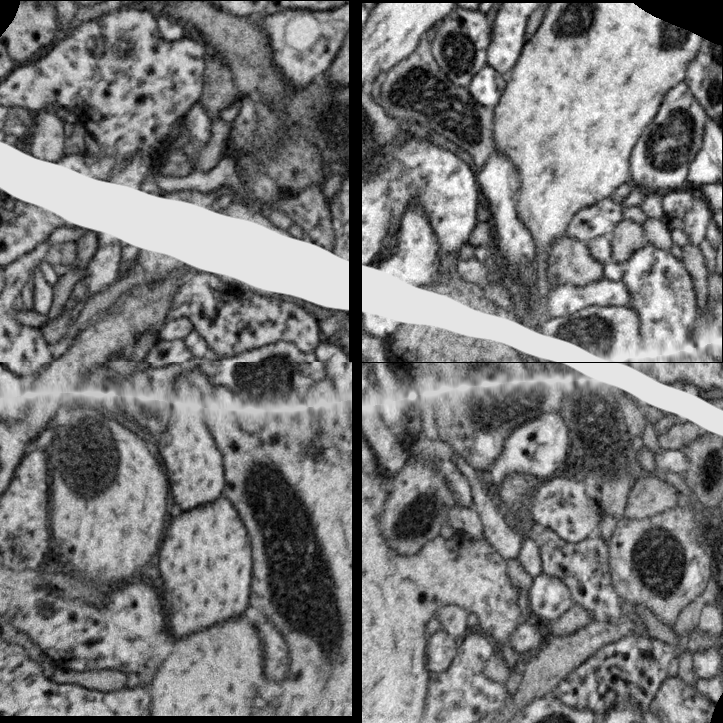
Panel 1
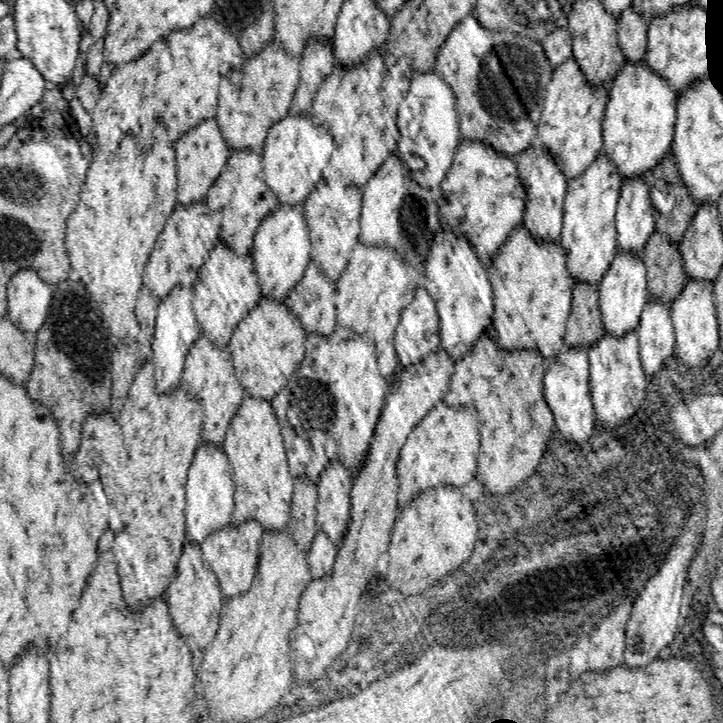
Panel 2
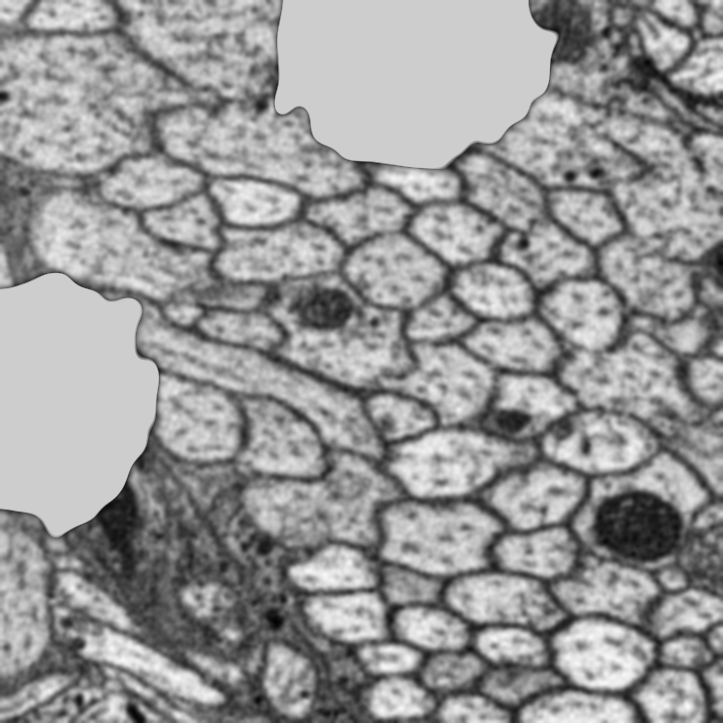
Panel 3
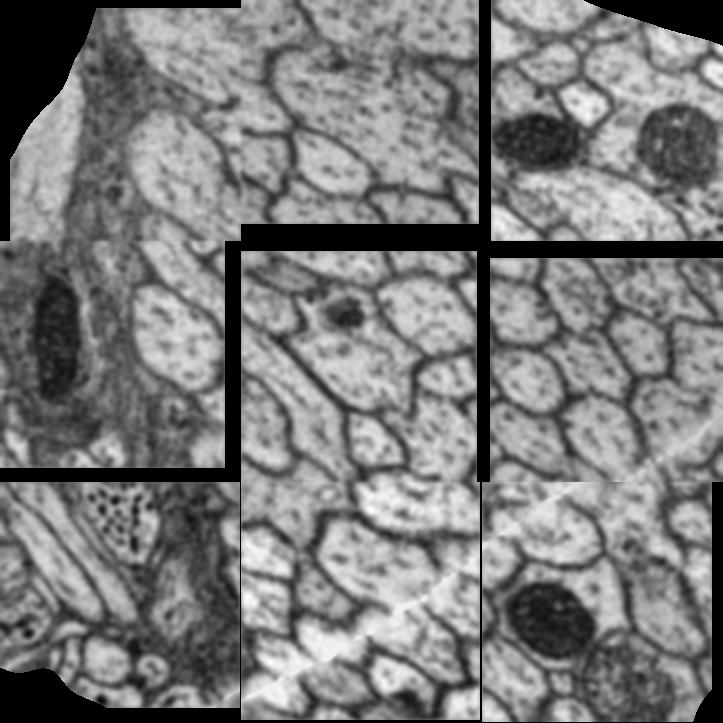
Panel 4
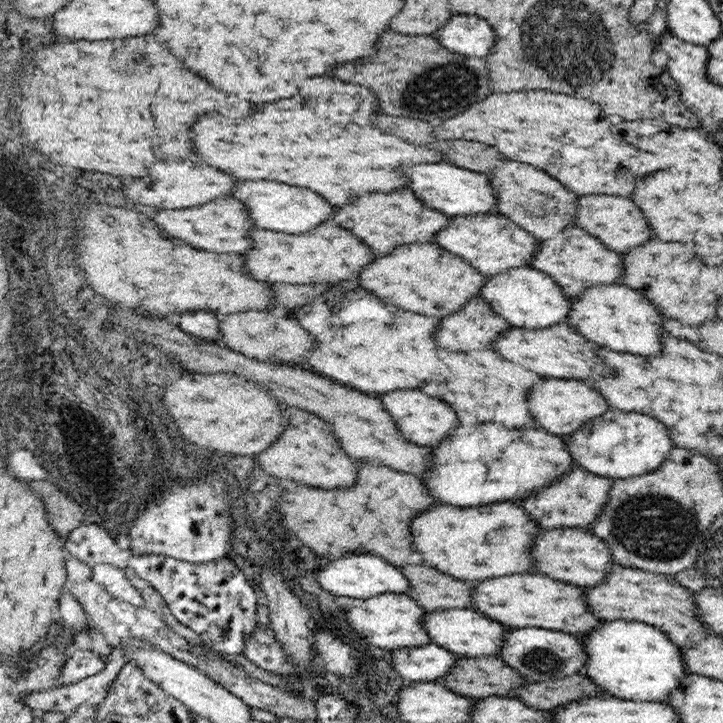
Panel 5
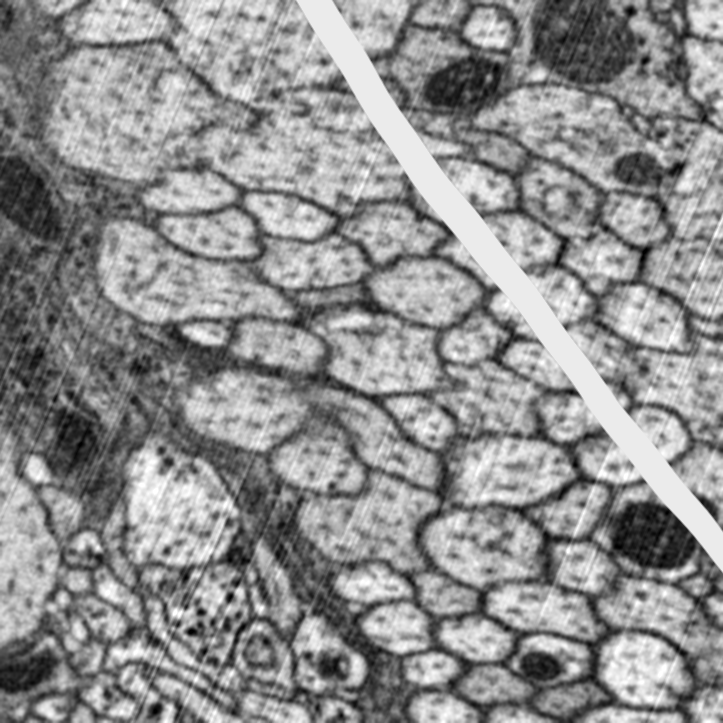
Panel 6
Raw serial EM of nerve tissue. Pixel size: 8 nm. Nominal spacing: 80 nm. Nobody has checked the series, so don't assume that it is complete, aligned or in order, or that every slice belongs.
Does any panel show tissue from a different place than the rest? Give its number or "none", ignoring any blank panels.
1

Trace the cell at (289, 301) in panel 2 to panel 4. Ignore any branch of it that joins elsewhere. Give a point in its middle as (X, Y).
(458, 379)

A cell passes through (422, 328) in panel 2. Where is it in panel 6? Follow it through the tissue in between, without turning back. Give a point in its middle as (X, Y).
(431, 427)

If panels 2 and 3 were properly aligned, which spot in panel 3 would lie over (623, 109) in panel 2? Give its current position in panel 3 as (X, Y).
(598, 638)

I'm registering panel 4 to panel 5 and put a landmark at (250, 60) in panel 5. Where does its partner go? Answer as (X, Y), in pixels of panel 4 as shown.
(370, 26)

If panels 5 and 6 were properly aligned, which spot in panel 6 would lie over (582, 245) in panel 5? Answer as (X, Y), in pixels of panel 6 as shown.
(590, 239)

